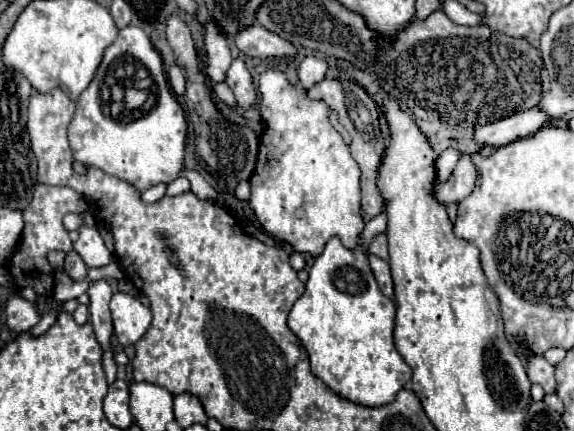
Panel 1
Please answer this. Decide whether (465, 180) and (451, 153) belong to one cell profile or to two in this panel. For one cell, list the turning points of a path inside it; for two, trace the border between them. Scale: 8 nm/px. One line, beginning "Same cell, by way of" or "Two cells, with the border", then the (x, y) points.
Two cells, with the border (436, 187), (439, 187), (441, 184), (447, 183), (447, 180), (451, 177), (451, 174), (455, 171), (458, 161), (462, 160), (462, 157), (466, 154)

